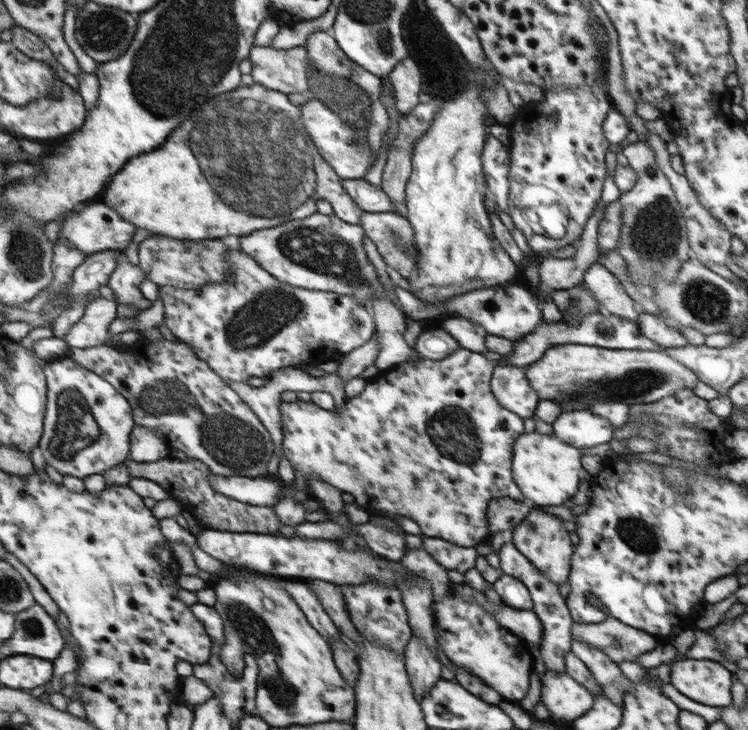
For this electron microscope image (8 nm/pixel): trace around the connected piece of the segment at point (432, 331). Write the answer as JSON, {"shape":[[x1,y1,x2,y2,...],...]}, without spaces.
{"shape":[[427,325,418,336,413,350,422,354,422,359,442,360,460,347,460,342,454,340,443,328]]}

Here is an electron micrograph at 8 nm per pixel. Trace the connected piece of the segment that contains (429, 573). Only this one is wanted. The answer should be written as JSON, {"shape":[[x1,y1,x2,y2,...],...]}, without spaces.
{"shape":[[422,547,414,550,408,549,399,562,432,584,433,603,446,598,450,583,448,570,440,565,428,551]]}

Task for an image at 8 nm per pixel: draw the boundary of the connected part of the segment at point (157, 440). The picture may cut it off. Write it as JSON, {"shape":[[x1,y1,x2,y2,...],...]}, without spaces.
{"shape":[[137,426,134,430,132,460,150,463,168,459,171,449,154,430,146,426]]}

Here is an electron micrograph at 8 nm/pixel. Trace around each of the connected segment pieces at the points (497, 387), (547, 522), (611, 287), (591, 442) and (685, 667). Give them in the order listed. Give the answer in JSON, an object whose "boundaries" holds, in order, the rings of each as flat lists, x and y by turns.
{"boundaries":[[[496,365,492,390,493,396,510,412,526,419,535,417,540,397,526,380,525,368]],[[533,508,526,518,514,527,512,544,540,569,540,573,544,573,556,585,561,586,564,582,569,582,574,544,570,540,570,532,564,528,561,518,545,512,543,509]],[[597,262,589,266,583,282,592,290,600,313,620,316,636,323,640,313,639,303,627,294,623,284,606,266]],[[589,410,563,412,552,424,554,434,575,448,592,448,613,440,615,427]],[[680,660,672,666,670,682,688,698,706,706,732,705,732,672,721,663,706,660]]]}

